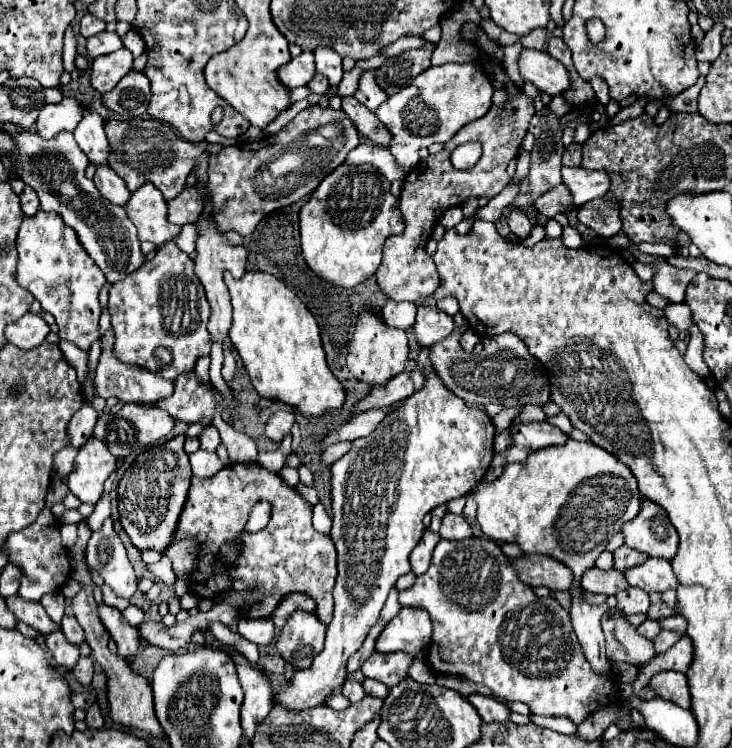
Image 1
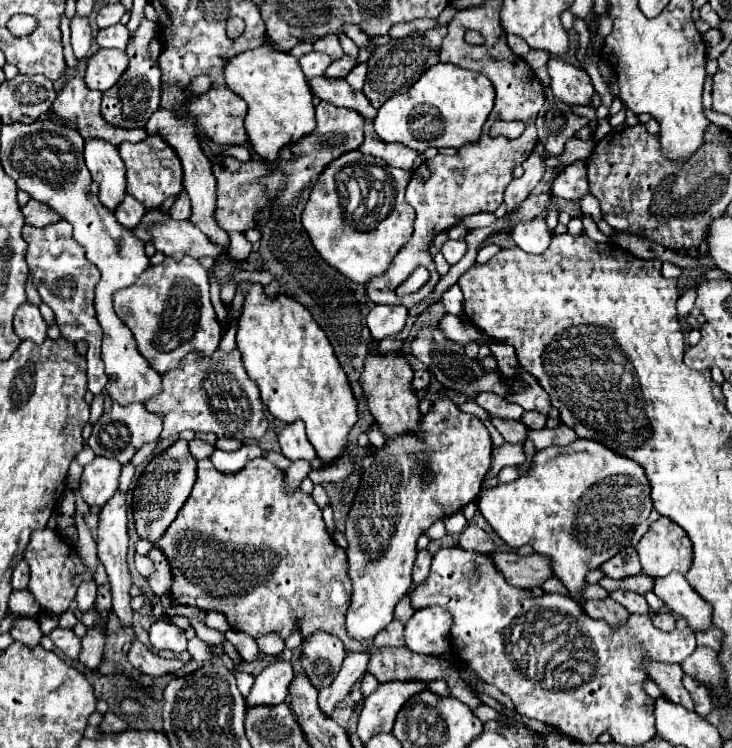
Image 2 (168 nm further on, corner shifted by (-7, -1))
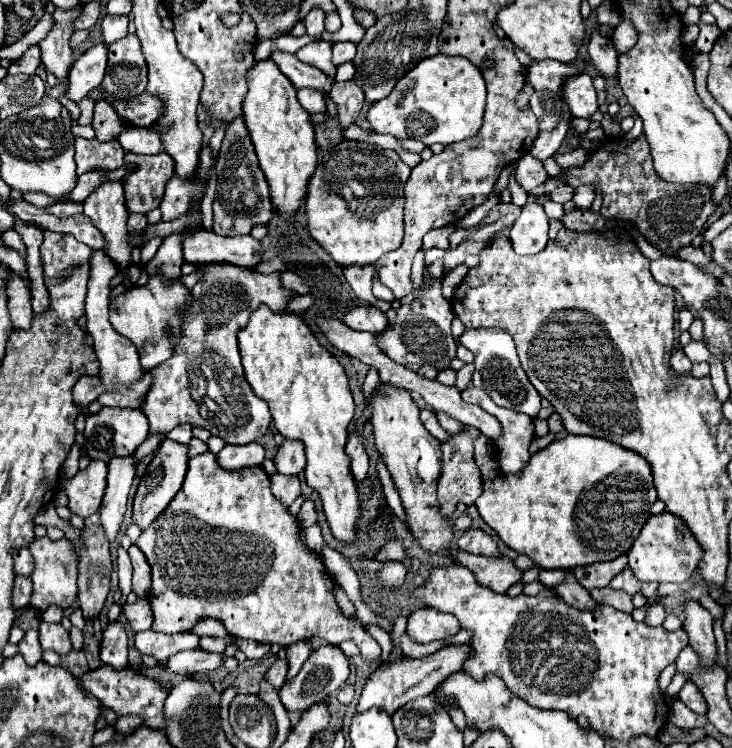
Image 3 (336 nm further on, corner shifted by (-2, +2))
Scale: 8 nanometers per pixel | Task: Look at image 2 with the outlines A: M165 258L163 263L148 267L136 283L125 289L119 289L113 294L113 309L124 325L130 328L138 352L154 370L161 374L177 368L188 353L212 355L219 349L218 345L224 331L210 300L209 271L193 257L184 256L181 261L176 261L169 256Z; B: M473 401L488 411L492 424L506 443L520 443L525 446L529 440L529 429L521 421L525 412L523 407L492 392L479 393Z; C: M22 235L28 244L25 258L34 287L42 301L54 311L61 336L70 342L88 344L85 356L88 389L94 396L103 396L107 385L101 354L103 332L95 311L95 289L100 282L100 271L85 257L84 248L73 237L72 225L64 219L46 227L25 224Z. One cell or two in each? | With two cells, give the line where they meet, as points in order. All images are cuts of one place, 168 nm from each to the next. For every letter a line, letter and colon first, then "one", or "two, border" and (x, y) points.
A: one
B: two, border (491, 417), (506, 418), (520, 420)
C: one

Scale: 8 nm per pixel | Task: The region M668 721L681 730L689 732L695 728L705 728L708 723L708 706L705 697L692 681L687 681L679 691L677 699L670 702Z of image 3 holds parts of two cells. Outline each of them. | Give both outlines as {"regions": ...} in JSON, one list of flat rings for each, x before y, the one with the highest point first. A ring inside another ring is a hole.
{"regions":[[[687,681,679,691,678,697,695,714,706,715,706,712,708,712,705,697,694,682]],[[679,697,670,702,671,711,668,717,668,721,678,726,681,730,689,732,695,728,705,728,708,723,707,715,695,714,692,712,685,703,679,700]]]}

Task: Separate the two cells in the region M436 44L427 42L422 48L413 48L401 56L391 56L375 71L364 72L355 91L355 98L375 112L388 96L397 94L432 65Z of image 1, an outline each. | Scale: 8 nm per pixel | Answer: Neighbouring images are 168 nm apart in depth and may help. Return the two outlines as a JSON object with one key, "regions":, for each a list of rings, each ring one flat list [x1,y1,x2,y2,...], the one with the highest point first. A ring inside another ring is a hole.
{"regions":[[[427,42,422,48,413,48,401,56,391,56,375,70,375,81,388,96,397,94,432,65,436,44]],[[375,71,364,72,359,80,359,87,355,91,355,98,369,108,371,112,375,112,377,107,385,102,388,98,388,94,377,85,375,81]]]}

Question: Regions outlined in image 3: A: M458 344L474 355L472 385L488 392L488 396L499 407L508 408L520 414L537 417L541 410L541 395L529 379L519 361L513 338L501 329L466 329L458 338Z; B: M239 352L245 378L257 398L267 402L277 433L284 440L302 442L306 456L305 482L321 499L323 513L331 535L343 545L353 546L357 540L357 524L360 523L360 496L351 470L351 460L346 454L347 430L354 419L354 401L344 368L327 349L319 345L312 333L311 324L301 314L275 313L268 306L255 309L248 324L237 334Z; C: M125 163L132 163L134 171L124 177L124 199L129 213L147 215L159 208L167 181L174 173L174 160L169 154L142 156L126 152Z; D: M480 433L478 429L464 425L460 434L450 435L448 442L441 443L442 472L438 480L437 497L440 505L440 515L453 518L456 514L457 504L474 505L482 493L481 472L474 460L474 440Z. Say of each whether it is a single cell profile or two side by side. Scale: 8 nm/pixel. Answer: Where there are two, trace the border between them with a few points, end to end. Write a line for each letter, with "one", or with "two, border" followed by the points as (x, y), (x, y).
A: one
B: one
C: one
D: one

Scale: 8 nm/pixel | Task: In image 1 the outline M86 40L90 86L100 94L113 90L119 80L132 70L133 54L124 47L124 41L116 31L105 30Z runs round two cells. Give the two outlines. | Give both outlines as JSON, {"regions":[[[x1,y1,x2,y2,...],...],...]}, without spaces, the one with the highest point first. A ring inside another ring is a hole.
{"regions":[[[105,30,86,40,86,53,89,60,116,52,119,48,124,47,124,41,116,34,116,31,107,32]],[[122,47,116,52,89,60,89,83,94,90,103,94,119,83,133,68,133,54]]]}

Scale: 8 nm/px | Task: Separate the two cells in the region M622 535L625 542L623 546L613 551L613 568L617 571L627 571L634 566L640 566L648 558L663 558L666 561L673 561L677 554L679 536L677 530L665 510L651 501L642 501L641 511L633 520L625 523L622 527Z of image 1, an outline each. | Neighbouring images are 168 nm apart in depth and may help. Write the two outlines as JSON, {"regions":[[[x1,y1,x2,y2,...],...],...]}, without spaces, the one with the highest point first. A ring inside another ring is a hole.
{"regions":[[[642,501,641,511,622,527,628,548,646,554,648,558,673,561,677,554,679,536,665,510,651,501]],[[623,545,613,551,613,568,617,571,627,571,634,566,640,566,648,560,646,554,638,553]]]}

